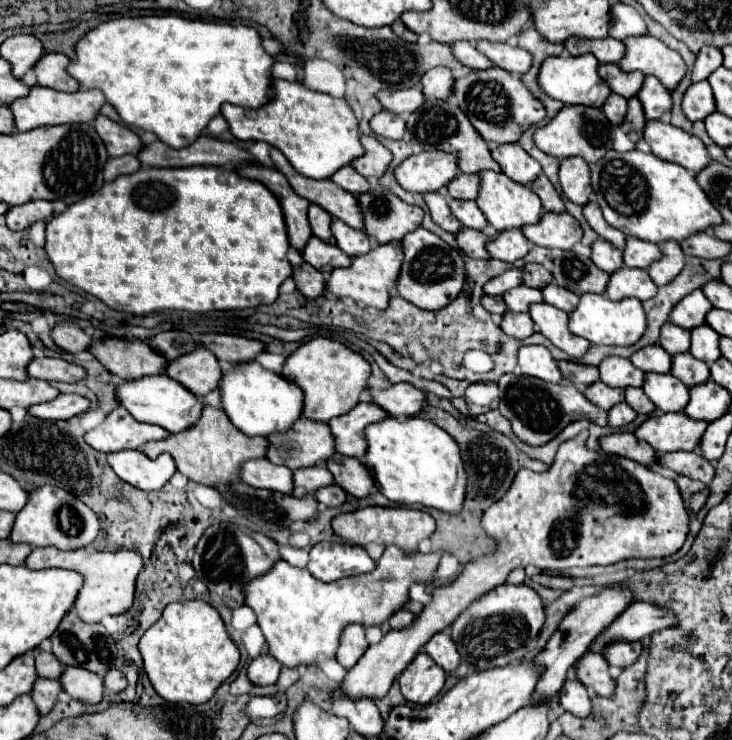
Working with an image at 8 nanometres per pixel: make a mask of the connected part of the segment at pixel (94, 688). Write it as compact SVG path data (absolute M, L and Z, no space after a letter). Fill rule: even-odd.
M66 666L58 680L62 682L62 690L68 692L74 700L80 700L84 704L96 704L102 700L102 678L86 668Z

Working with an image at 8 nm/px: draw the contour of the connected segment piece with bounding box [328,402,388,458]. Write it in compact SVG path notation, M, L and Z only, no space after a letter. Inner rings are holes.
M360 402L348 414L330 420L328 424L336 438L336 452L354 458L366 456L366 426L386 418L386 412L380 406L374 406L374 402Z

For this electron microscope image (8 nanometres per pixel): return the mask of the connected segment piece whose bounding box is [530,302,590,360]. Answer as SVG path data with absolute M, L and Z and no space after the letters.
M540 302L540 304L534 304L530 306L530 316L534 320L534 326L540 334L544 334L556 348L564 350L572 360L580 358L590 342L586 342L584 338L578 338L574 334L570 334L568 330L568 314L546 304L546 302Z

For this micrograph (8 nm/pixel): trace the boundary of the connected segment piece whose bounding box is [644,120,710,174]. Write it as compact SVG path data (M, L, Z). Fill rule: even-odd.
M646 120L644 140L658 158L678 162L694 174L710 162L702 140L672 124L664 124L660 120Z

